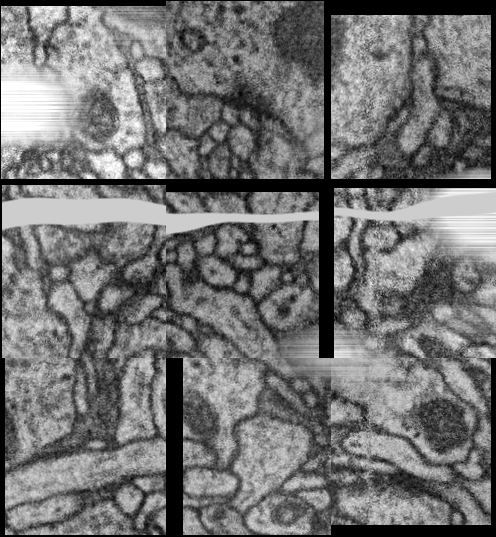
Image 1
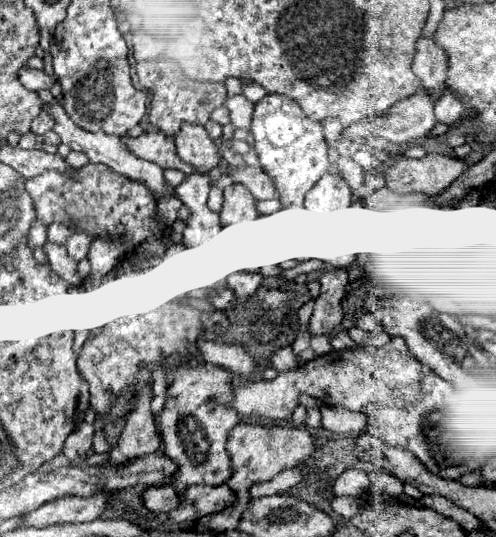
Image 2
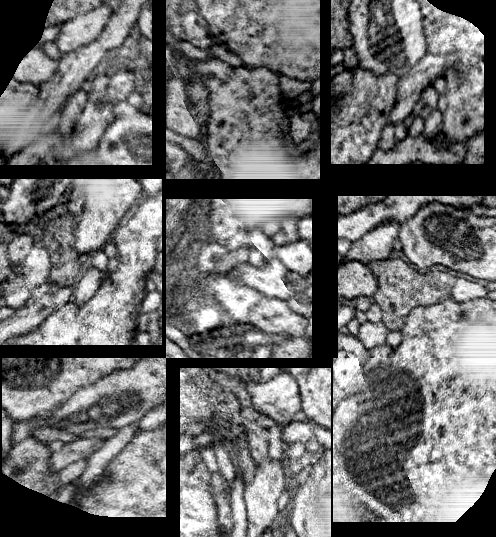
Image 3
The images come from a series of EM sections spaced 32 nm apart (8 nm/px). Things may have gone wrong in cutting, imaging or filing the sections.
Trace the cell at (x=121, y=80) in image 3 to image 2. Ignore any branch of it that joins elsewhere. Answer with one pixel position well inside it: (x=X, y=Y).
(x=157, y=499)

